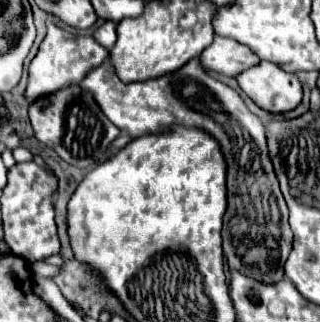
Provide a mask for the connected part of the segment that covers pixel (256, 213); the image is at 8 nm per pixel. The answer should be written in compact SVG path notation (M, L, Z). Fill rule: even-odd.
M105 60L103 64L99 64L97 68L93 68L79 84L85 92L91 92L95 96L95 102L99 104L101 112L121 130L131 134L133 138L151 134L151 132L161 132L171 124L181 124L181 126L193 126L193 128L203 128L209 134L213 134L225 154L227 160L227 212L223 216L223 254L229 262L231 270L237 270L239 274L261 282L261 284L277 284L285 278L283 272L283 264L291 252L291 244L293 244L293 232L289 228L289 210L287 204L283 200L283 194L279 190L279 182L269 158L269 148L267 148L267 132L263 122L249 112L249 108L245 106L245 102L241 100L241 96L231 90L227 84L215 80L203 66L201 60L189 60L183 68L169 72L167 76L159 76L159 78L151 78L151 80L143 80L143 82L131 82L125 84L119 80L119 76L115 74L115 68L111 64L111 60Z

